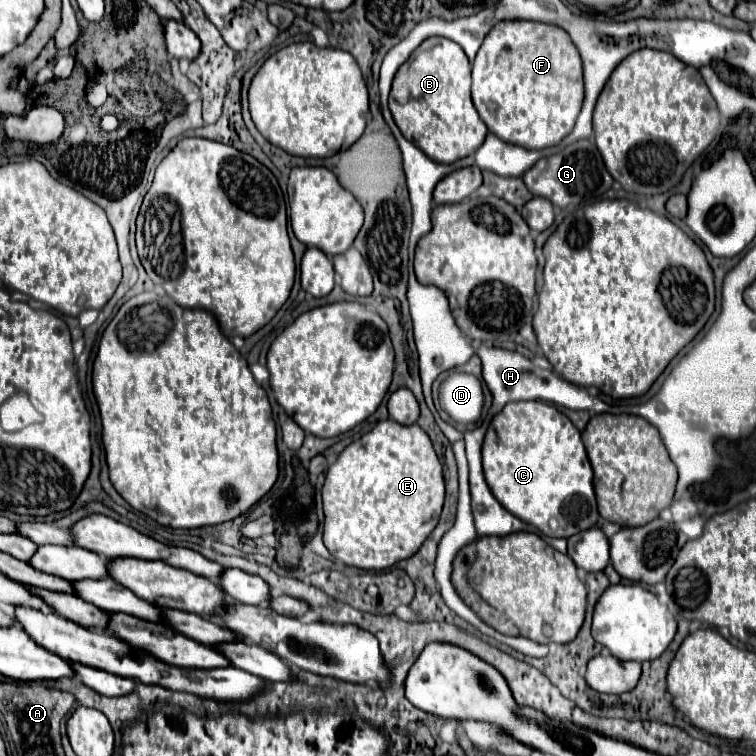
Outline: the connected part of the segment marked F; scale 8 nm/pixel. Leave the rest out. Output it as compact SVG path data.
M504 20L486 34L472 64L472 100L488 130L500 140L532 150L556 146L574 128L582 98L582 62L566 30L532 20Z

